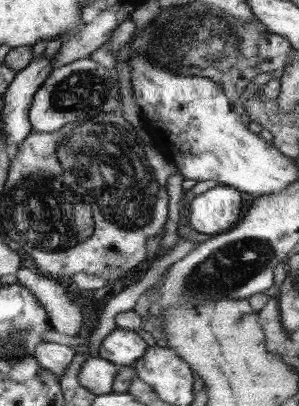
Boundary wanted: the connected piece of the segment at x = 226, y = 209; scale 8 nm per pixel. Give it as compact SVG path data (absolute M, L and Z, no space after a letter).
M220 184L194 196L188 216L192 229L211 236L229 232L238 225L246 199L237 188Z

